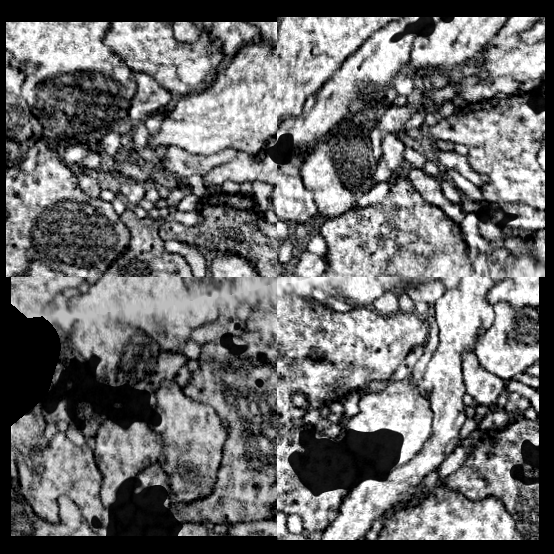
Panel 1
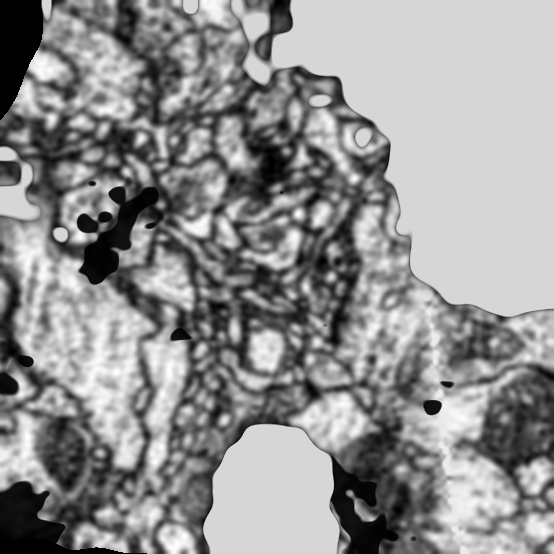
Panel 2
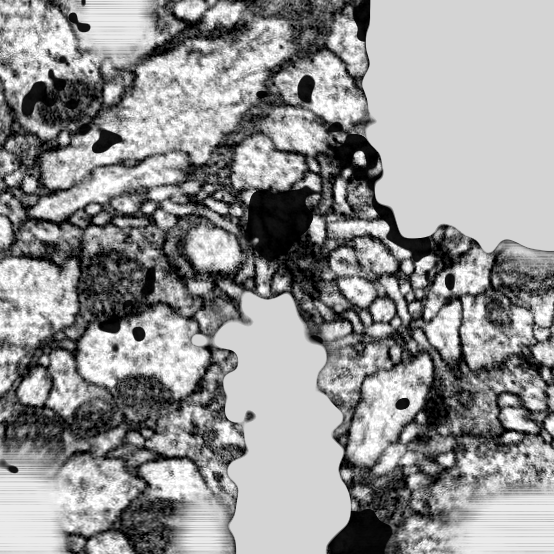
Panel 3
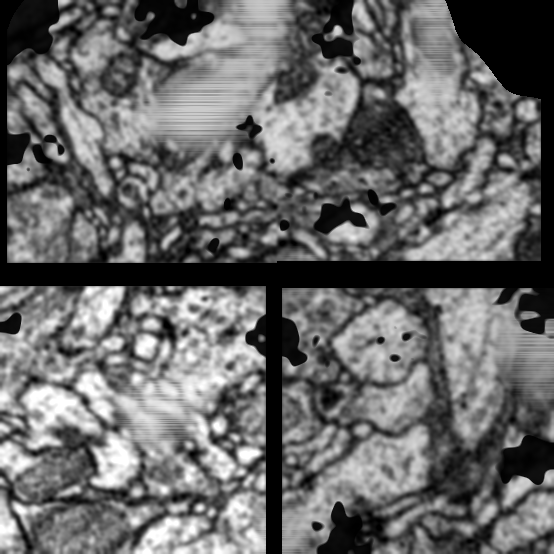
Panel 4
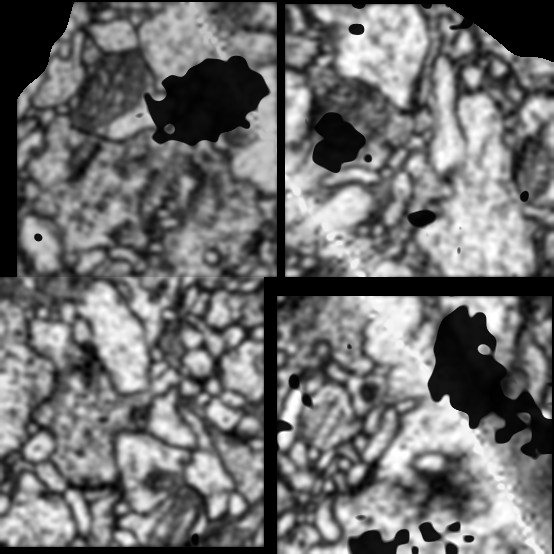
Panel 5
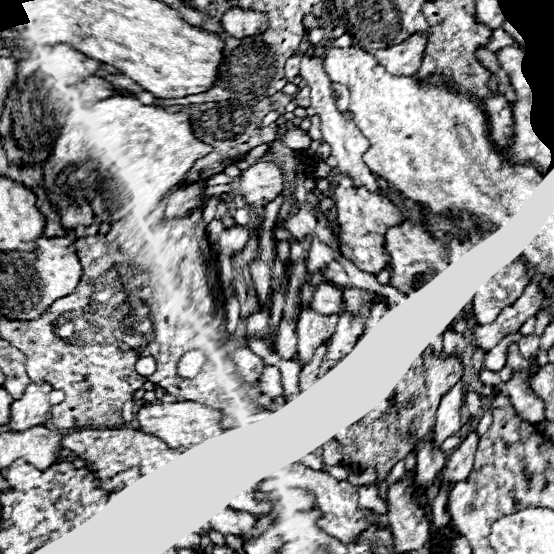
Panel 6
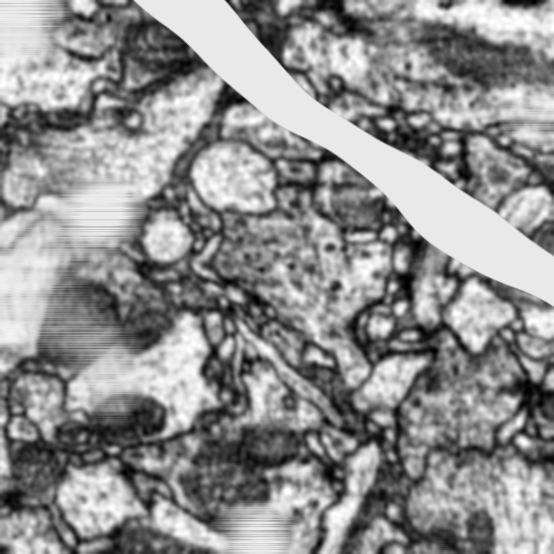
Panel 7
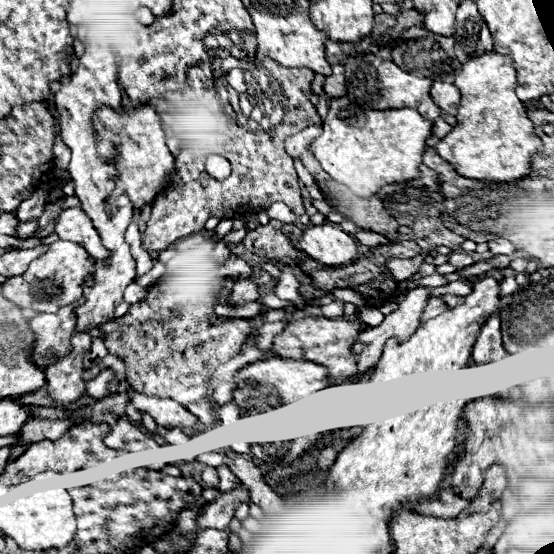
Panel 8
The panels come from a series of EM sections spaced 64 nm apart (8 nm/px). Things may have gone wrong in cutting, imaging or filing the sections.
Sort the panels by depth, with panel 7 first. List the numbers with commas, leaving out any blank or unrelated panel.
7, 4, 5, 3, 2, 6, 8, 1

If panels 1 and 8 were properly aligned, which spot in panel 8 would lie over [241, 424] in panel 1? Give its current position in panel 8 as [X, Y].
[250, 60]

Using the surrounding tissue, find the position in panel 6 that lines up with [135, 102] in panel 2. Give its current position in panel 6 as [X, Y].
[533, 399]

